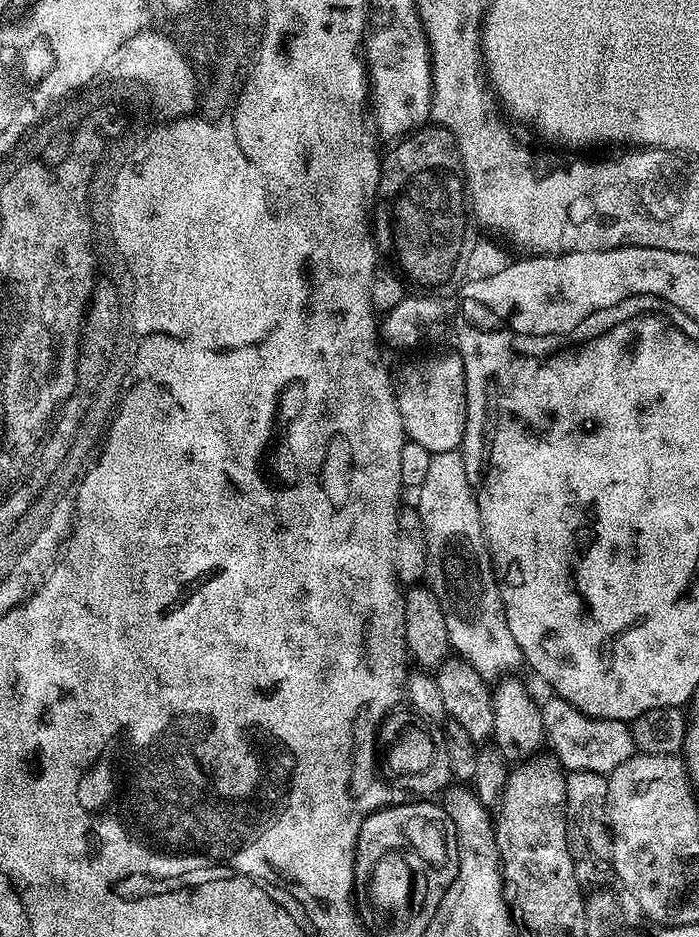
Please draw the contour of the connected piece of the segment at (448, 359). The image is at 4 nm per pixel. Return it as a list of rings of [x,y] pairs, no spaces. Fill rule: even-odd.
[[[459,354],[453,356],[432,356],[429,360],[420,360],[417,364],[408,364],[401,370],[394,384],[398,410],[402,414],[402,426],[409,441],[424,446],[429,452],[455,452],[466,440],[466,374],[464,358]]]

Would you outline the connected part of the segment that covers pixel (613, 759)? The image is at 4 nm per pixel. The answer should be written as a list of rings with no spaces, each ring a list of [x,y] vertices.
[[[553,695],[551,699],[543,701],[540,713],[547,747],[552,747],[551,755],[560,761],[561,769],[569,773],[590,771],[607,774],[637,755],[631,727],[625,721],[591,720],[561,696]]]

